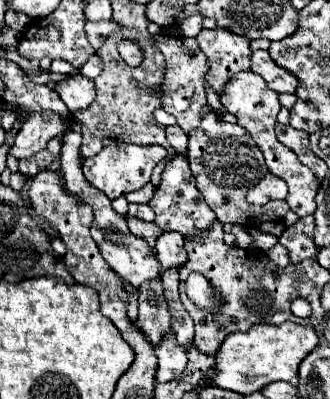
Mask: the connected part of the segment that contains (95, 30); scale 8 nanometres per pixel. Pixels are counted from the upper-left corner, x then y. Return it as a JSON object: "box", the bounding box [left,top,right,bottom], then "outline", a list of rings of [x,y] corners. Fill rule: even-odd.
{"box":[84,21,120,49],"outline":[[[86,21],[86,27],[84,27],[86,37],[88,37],[88,41],[90,41],[90,45],[92,45],[94,49],[100,49],[100,45],[104,43],[104,39],[106,39],[112,31],[118,31],[118,29],[120,29],[120,27],[118,27],[114,21],[96,21],[96,23]]]}

